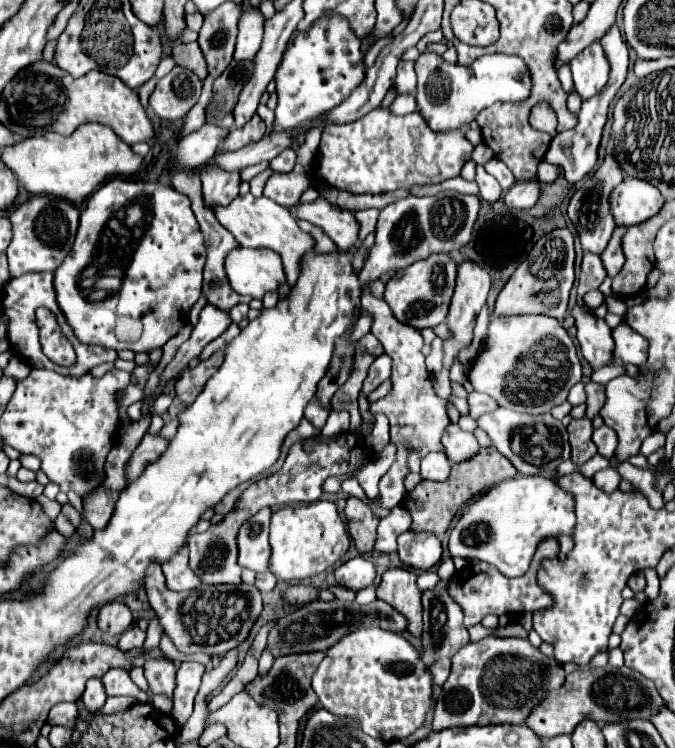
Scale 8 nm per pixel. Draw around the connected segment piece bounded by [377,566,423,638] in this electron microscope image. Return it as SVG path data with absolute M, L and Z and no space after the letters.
M389 566L377 584L377 598L391 604L407 618L409 632L419 638L423 626L423 592L415 584L417 574L411 568Z

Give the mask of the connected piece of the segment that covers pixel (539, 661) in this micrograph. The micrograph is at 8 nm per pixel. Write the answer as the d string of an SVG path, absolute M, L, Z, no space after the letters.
M487 636L463 646L453 658L451 674L437 696L431 728L441 732L453 726L473 724L523 724L549 690L561 688L565 670L555 658L547 658L529 640Z

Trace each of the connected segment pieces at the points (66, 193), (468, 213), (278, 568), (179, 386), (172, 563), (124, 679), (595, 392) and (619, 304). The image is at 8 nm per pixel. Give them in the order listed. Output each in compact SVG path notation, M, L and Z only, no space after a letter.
M83 124L71 136L33 136L1 152L1 160L17 174L17 180L31 194L51 194L67 202L83 202L105 180L137 174L143 156L135 154L109 126Z
M453 190L439 192L437 196L407 196L385 206L377 220L375 244L369 250L369 258L359 272L363 290L383 274L395 274L417 260L425 260L437 252L461 250L469 238L479 212L479 196L465 196Z
M319 500L305 506L285 506L271 516L271 560L269 570L281 580L303 580L325 572L337 564L347 552L351 540L345 524L337 514L337 506L329 500Z
M215 352L209 360L199 362L195 368L187 368L175 382L175 390L177 390L177 398L191 404L197 394L203 390L205 382L219 370L219 366L223 364L225 352Z
M187 550L179 552L173 560L169 560L169 564L163 564L163 574L167 588L175 592L197 588L201 584L201 580L187 566Z
M113 668L101 678L107 696L133 696L139 702L149 702L147 694L141 692L129 678L129 672L123 668Z
M589 382L587 386L585 386L585 392L587 392L587 400L585 400L585 404L587 404L587 418L589 420L593 420L597 414L599 414L599 406L603 404L603 400L605 400L605 386L601 386L601 384L595 384L595 382Z
M605 296L604 302L608 306L609 313L614 313L614 314L619 315L621 317L624 317L626 315L627 306L625 305L625 303L623 301L618 300L614 297Z

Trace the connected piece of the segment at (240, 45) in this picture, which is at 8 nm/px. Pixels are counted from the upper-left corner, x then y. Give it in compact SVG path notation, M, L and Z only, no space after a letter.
M247 8L243 10L239 18L239 34L237 34L237 46L235 46L235 60L251 60L263 40L263 24L265 18L259 8Z

